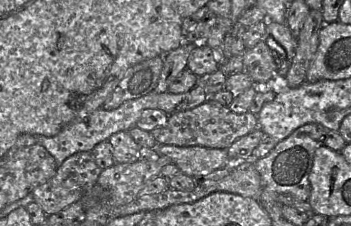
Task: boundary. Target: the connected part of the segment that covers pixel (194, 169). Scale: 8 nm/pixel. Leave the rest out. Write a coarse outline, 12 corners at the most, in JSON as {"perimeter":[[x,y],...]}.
{"perimeter":[[158,145],[190,177],[230,167],[226,149]]}

